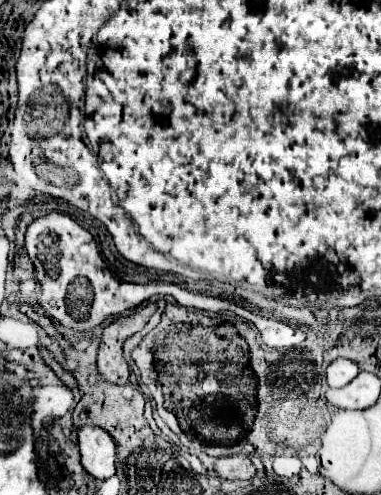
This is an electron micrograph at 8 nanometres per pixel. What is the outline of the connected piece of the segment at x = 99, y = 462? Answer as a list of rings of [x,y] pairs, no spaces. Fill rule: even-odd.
[[[86,425],[78,431],[78,447],[84,469],[96,479],[108,479],[116,473],[118,445],[114,437],[102,429]]]

